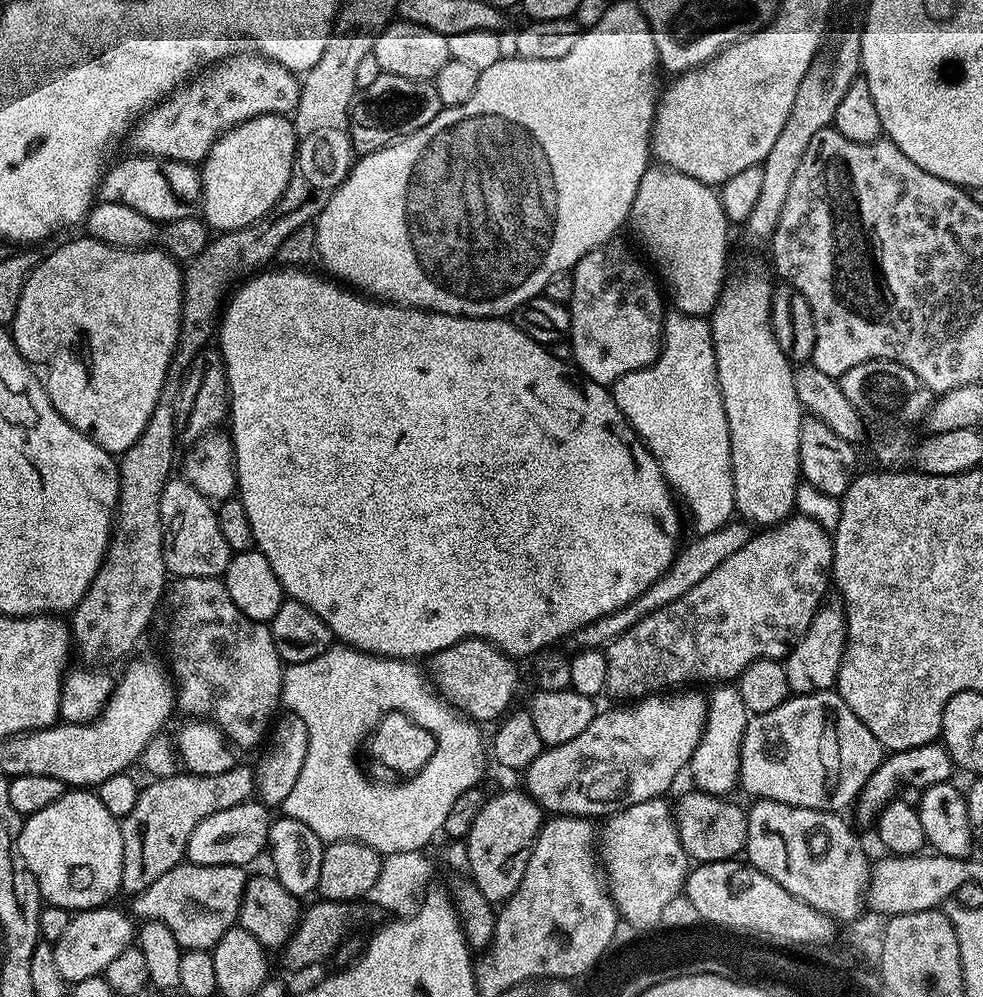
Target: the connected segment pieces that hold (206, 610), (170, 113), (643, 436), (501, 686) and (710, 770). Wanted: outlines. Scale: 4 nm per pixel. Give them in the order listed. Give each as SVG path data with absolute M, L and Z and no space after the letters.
M182 576L173 579L166 592L166 608L167 604L169 610L172 611L172 618L168 622L169 661L167 660L167 663L170 665L170 675L176 689L175 707L179 709L179 711L181 708L187 715L185 717L199 718L215 724L216 727L220 729L221 733L223 733L237 749L239 749L238 747L252 748L255 744L257 744L257 746L263 745L282 708L284 669L286 667L284 661L281 660L280 655L278 654L278 646L274 646L271 627L269 627L265 621L246 618L246 614L242 614L242 610L238 610L238 606L234 606L234 598L230 598L230 590L226 590L223 579L220 578L186 578L185 576Z
M245 50L215 61L195 73L188 83L181 84L165 100L149 108L132 125L131 151L199 165L208 157L216 139L234 126L262 114L288 116L295 113L300 101L297 73L263 54L251 56L250 53Z
M672 310L664 317L663 330L659 358L650 366L615 380L610 385L610 391L626 422L630 422L650 454L654 454L669 488L682 501L686 512L688 507L696 532L713 532L733 519L736 495L730 454L730 426L726 422L726 406L718 382L712 325L703 316Z
M469 638L432 653L426 671L436 691L468 719L496 722L513 707L512 699L520 684L520 672L516 664L513 657L505 654L501 648L495 648L489 640Z
M716 686L707 693L708 713L702 730L702 738L688 763L687 771L692 772L692 780L697 789L711 796L727 797L728 792L737 791L740 783L740 751L742 738L746 734L746 726L750 713L746 710L746 702L742 702L742 694L734 686Z

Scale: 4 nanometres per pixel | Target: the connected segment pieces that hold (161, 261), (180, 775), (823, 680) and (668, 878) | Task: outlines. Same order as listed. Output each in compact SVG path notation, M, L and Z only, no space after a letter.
M83 238L84 240L68 240L60 244L48 257L41 259L30 274L26 286L18 302L18 314L12 320L10 331L12 341L22 354L22 358L32 365L36 377L42 382L54 410L70 422L70 426L86 434L98 446L102 446L113 454L123 454L138 442L142 430L146 430L146 422L150 422L150 414L154 414L154 406L158 406L160 395L164 393L164 381L168 378L168 369L171 366L172 356L175 354L176 344L180 334L180 311L184 297L184 274L181 265L167 252L156 246L144 246L137 250L131 248L115 248L104 244L101 240Z
M237 763L231 768L227 768L222 774L206 774L205 776L199 776L193 772L187 770L177 771L175 775L170 777L162 777L160 779L153 779L150 783L144 784L141 787L140 793L138 794L138 802L134 802L134 810L130 810L130 814L126 814L122 818L120 829L122 830L122 882L120 883L121 889L128 894L135 894L137 892L145 891L148 886L153 885L158 878L162 877L168 870L174 867L176 864L181 863L185 859L188 851L188 843L190 842L190 834L194 834L194 829L201 824L205 818L210 818L210 814L218 814L218 810L230 810L230 806L238 806L239 804L245 804L248 800L253 799L256 791L255 786L255 774L253 769L247 764Z
M839 599L821 603L814 614L804 637L792 647L783 661L789 693L797 696L827 692L835 689L840 663L844 657L844 646L848 643L848 623L844 617L844 606Z
M657 798L638 802L634 806L624 808L603 821L598 832L598 860L602 865L603 875L606 877L608 892L616 892L620 900L623 914L638 925L650 925L660 911L672 899L673 892L680 886L681 878L686 878L690 871L688 855L684 853L682 842L678 838L676 818L667 799Z

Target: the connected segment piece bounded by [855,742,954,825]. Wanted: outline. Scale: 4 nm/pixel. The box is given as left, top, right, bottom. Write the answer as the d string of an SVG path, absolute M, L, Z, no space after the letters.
M940 742L914 746L901 752L885 755L884 761L878 766L878 770L874 770L874 774L870 774L870 778L864 784L858 797L858 807L855 809L855 811L857 810L857 821L855 820L855 823L857 825L859 825L858 823L871 825L881 810L891 800L897 799L898 793L905 786L923 790L935 784L947 784L953 779L952 772L954 773L952 756Z

